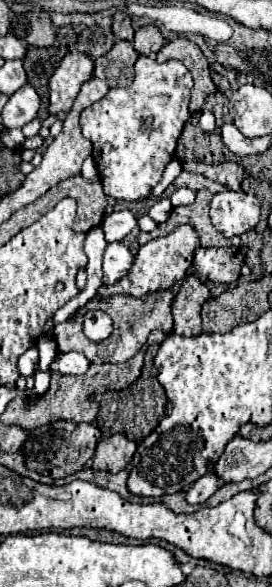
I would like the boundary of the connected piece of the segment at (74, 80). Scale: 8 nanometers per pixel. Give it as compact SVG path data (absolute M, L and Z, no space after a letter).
M70 51L54 75L50 77L48 89L50 89L50 105L48 111L52 115L60 111L68 111L70 105L74 103L74 97L78 95L78 89L82 87L84 81L92 77L94 71L94 61L80 53L80 51Z

